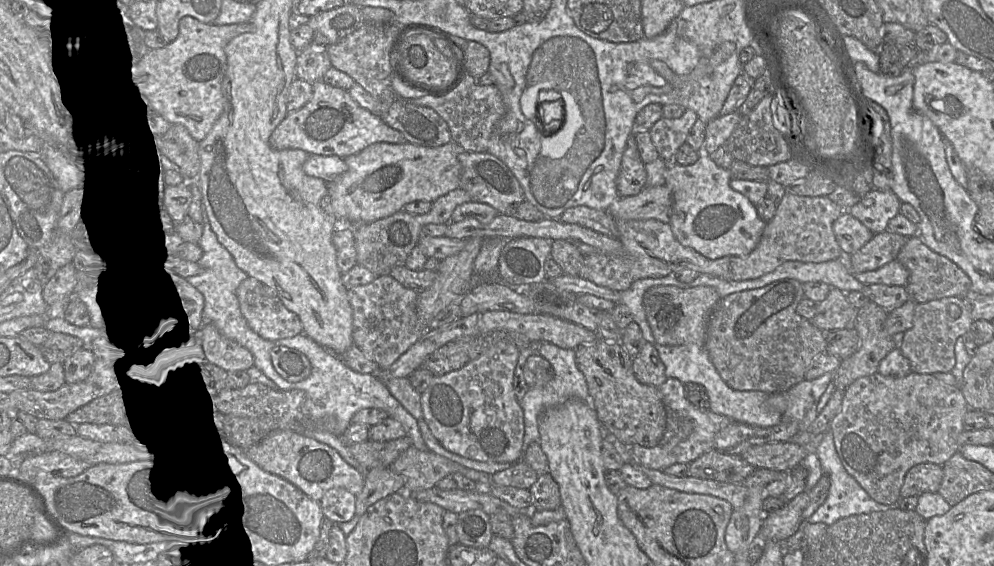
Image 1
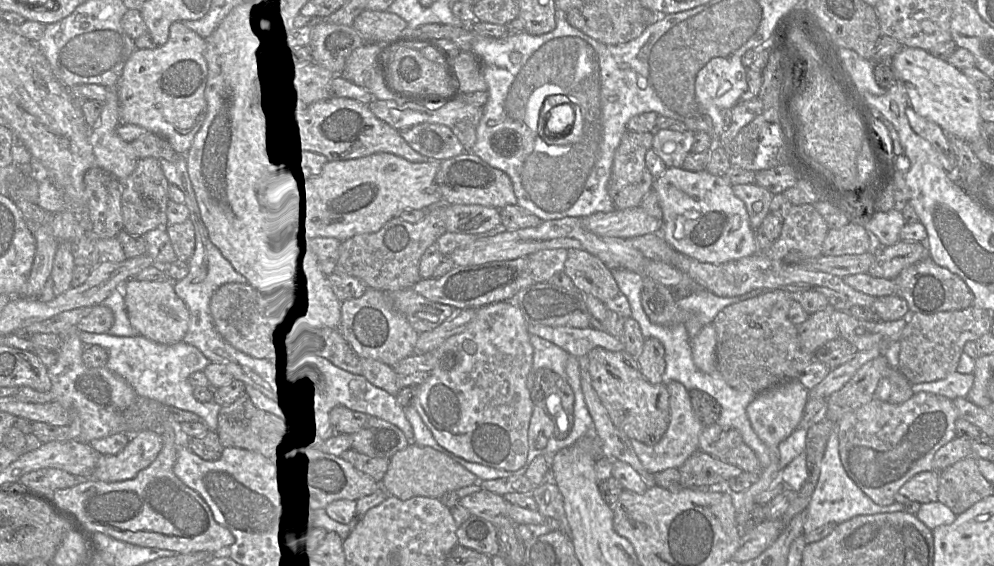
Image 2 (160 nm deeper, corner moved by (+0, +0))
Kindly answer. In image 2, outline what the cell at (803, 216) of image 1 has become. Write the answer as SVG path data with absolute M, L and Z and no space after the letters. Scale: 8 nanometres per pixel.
M813 204L792 205L779 238L761 253L775 260L783 260L791 251L798 251L806 258L820 256L829 230Z

